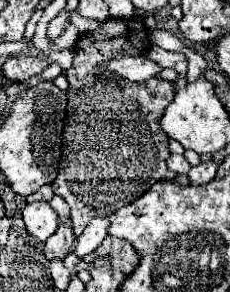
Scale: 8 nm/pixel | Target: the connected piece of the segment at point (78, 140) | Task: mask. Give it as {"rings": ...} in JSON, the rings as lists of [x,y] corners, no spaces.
{"rings":[[[112,18],[106,20],[100,32],[84,34],[76,42],[76,58],[70,70],[66,70],[66,78],[70,82],[68,94],[68,118],[64,126],[64,148],[62,148],[62,162],[58,168],[58,176],[52,182],[54,194],[62,196],[68,206],[72,208],[72,224],[74,224],[74,236],[80,236],[86,228],[88,220],[98,216],[110,216],[118,208],[132,204],[136,198],[140,198],[154,182],[160,182],[166,178],[166,158],[170,156],[168,150],[168,136],[160,128],[160,118],[164,116],[164,110],[168,108],[170,100],[174,98],[174,82],[166,82],[160,78],[150,78],[146,82],[134,84],[130,80],[102,80],[102,76],[112,72],[98,72],[98,64],[102,60],[112,60],[114,56],[122,54],[142,54],[148,48],[148,30],[146,26],[136,18]]]}

